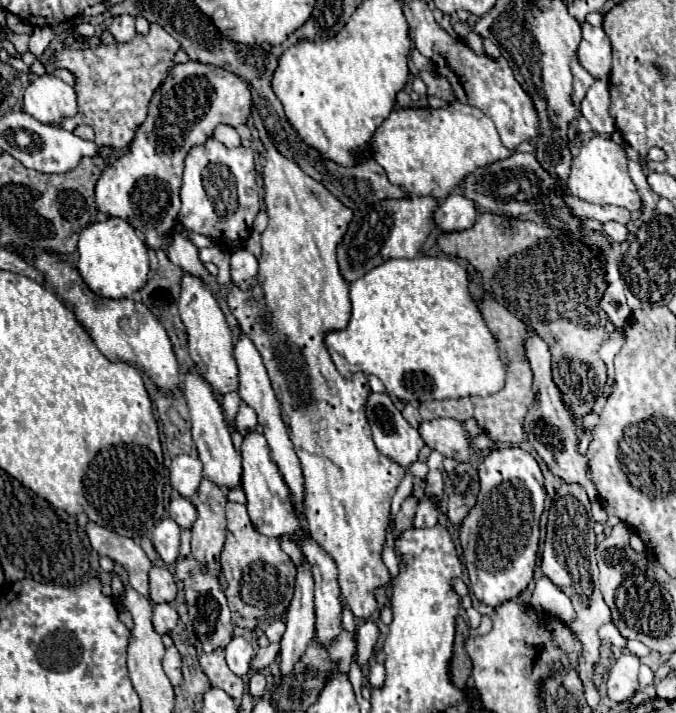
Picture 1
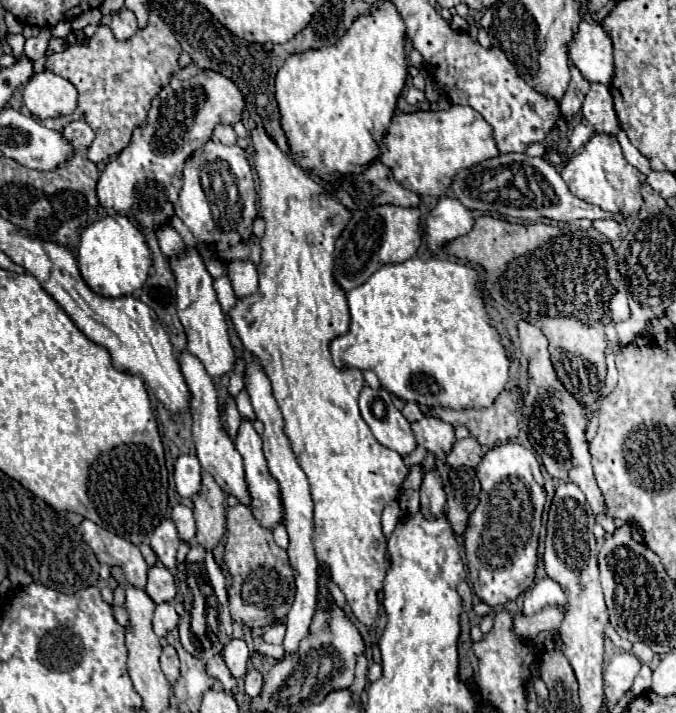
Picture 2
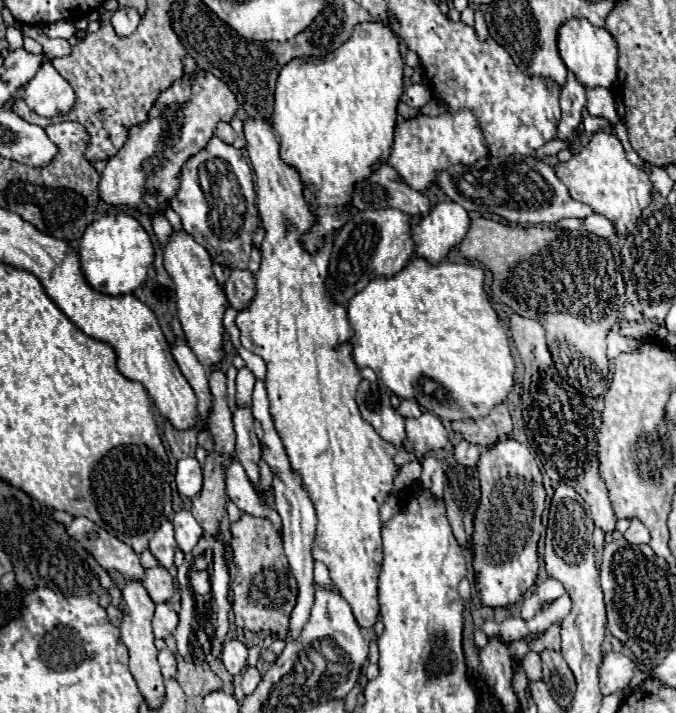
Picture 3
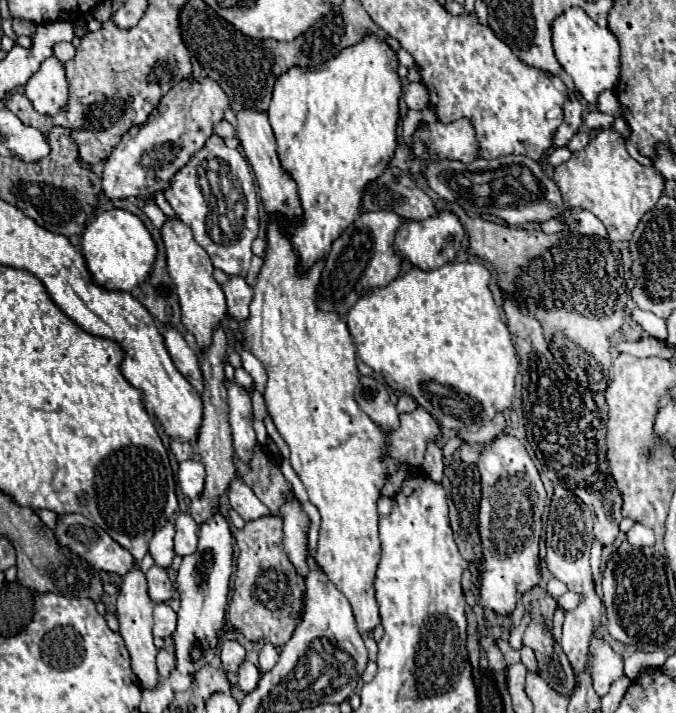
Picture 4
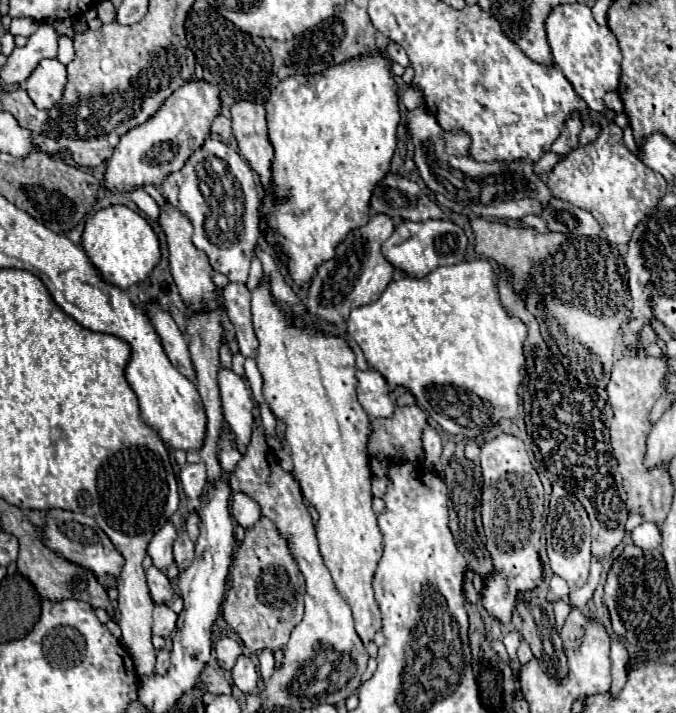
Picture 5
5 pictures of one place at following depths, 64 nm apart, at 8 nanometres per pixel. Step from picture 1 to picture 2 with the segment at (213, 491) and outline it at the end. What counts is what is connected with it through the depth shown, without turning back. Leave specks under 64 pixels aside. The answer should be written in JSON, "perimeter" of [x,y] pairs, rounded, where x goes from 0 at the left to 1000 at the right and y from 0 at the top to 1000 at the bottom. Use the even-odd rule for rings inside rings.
{"perimeter":[[[302,662],[299,684],[287,696],[287,727],[290,727],[290,752],[284,755],[284,766],[302,766],[305,771],[317,771],[331,752],[334,738],[334,693],[320,679],[320,673]]]}

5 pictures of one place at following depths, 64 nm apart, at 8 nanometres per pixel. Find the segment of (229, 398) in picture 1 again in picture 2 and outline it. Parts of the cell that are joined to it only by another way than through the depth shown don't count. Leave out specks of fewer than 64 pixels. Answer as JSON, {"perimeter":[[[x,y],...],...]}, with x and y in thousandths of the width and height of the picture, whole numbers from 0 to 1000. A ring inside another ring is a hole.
{"perimeter":[[[352,502],[349,506],[349,516],[346,516],[346,522],[343,522],[343,527],[340,527],[340,539],[337,539],[337,555],[343,555],[343,558],[349,558],[352,555],[352,550],[361,544],[361,533],[358,533],[358,516],[364,515],[364,509]]]}

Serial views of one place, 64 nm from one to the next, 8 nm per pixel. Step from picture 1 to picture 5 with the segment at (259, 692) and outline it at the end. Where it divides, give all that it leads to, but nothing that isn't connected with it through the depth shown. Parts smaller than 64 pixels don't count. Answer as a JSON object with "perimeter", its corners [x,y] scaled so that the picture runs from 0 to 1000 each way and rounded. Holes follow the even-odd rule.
{"perimeter":[[[355,920],[352,923],[349,934],[343,937],[343,954],[364,973],[370,973],[370,971],[379,968],[382,942],[379,942],[379,934],[373,931],[373,926],[367,920]]]}

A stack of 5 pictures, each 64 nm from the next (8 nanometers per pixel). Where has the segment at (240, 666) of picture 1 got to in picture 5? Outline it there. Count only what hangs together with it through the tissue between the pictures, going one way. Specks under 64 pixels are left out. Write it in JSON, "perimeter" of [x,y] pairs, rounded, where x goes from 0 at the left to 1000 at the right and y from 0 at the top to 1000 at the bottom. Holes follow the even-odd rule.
{"perimeter":[[[334,892],[322,898],[322,903],[320,903],[320,926],[322,926],[328,940],[340,942],[355,917],[358,917],[358,909],[355,909],[355,903],[349,898],[334,895]]]}

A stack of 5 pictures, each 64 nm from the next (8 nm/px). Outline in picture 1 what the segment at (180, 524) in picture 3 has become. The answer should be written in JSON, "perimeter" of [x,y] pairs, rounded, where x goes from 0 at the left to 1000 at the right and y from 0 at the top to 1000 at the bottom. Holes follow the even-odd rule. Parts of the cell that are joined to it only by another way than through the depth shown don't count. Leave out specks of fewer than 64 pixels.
{"perimeter":[[[254,698],[251,701],[251,727],[266,738],[266,741],[281,741],[284,732],[290,729],[290,712],[284,710],[284,704],[278,698]]]}

